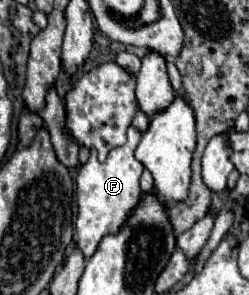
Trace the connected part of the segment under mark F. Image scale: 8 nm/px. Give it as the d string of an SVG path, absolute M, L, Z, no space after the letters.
M130 126L128 128L128 140L124 146L120 148L112 148L106 162L98 162L96 154L90 154L90 160L80 166L78 170L78 178L76 178L76 194L78 194L78 218L76 218L76 248L84 254L84 258L88 260L100 240L106 234L118 234L120 228L126 224L128 216L132 214L132 210L140 204L140 174L144 170L144 166L134 158L134 150L140 142L142 134Z

